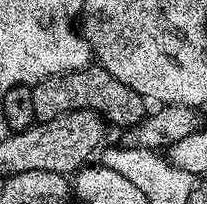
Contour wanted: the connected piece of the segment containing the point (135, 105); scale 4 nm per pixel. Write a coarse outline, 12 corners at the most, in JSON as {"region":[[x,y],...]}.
{"region":[[88,66],[31,88],[39,122],[98,112],[126,130],[149,114],[144,96]]}

